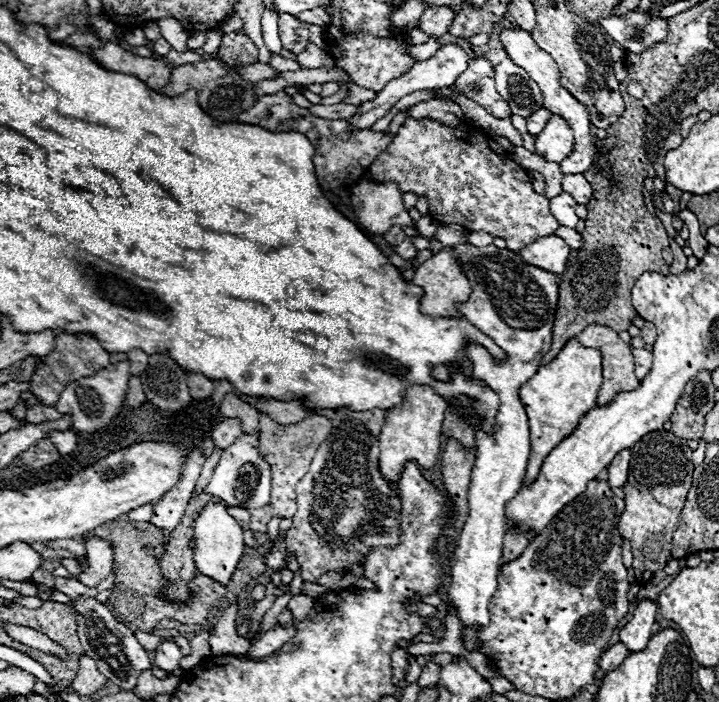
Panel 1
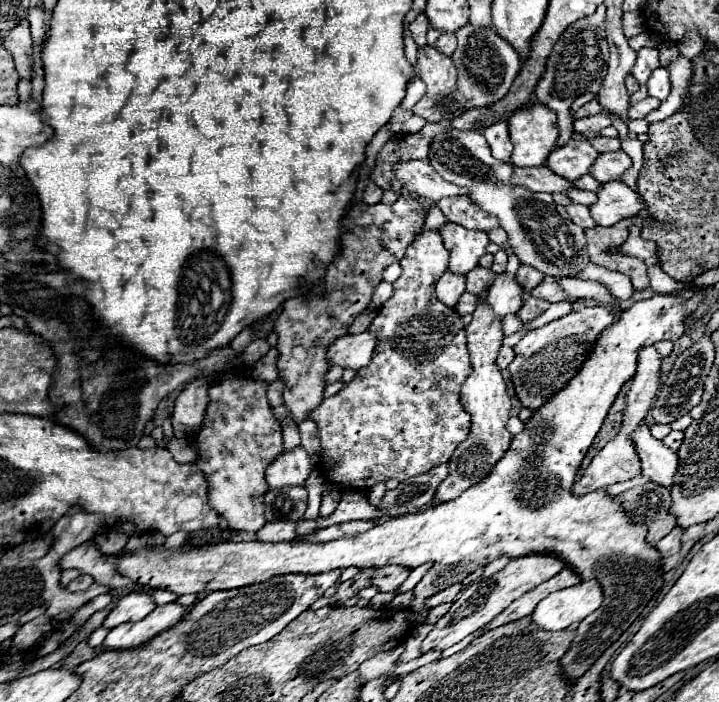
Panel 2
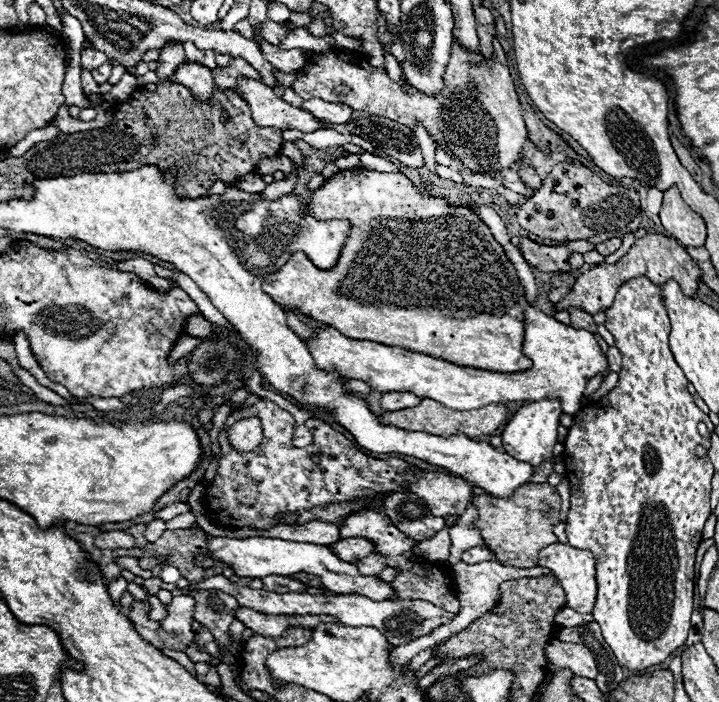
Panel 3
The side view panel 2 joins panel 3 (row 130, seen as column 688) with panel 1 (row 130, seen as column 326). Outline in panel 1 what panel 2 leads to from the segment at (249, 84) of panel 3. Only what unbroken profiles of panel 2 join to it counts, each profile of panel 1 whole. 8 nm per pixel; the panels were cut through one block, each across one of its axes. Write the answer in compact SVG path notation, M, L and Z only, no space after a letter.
M552 114L544 130L536 136L536 154L546 162L562 162L572 152L574 136L566 120L558 114Z

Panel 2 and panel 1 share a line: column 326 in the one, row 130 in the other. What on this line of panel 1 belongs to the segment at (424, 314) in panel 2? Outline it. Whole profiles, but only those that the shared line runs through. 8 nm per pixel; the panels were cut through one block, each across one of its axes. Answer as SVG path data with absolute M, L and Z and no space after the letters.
M430 118L404 120L390 146L370 164L366 178L396 182L400 192L426 196L430 216L438 224L460 224L470 232L482 230L506 240L512 252L554 234L558 228L548 210L550 200L532 190L526 170L514 160L498 156L488 146L486 136L468 122L450 128Z

